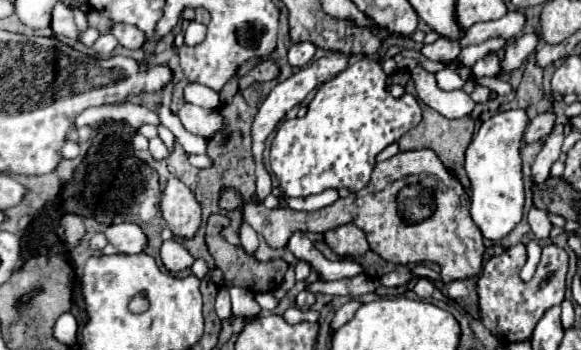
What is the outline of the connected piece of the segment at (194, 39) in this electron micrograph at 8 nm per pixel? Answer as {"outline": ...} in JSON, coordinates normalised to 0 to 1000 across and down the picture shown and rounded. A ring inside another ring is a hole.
{"outline":[[[329,60],[325,77],[318,83],[318,129],[343,129],[356,100],[356,77],[339,66],[339,60]]]}

